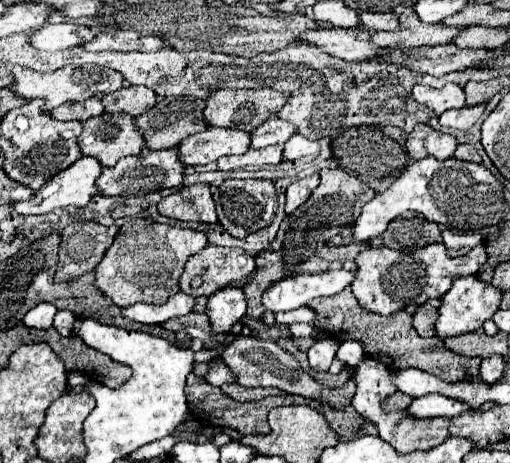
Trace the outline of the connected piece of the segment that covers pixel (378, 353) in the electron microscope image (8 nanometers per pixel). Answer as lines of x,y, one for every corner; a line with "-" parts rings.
345,287
345,291
331,295
331,297
321,297
313,299
309,307
317,313
315,325
321,327
323,331
329,331
329,335
337,341
345,339
357,339
363,341
365,353
373,359
381,359
389,369
407,369
415,367
421,371
427,371
443,381
465,381
465,379
477,379
479,375
479,365
481,359
477,357
465,357
465,355
455,355
449,351
443,343
443,339
437,337
421,337
413,329
413,315
409,311
397,311
393,315
377,315
371,311
365,311
361,305
357,305
357,299
351,291
351,287

